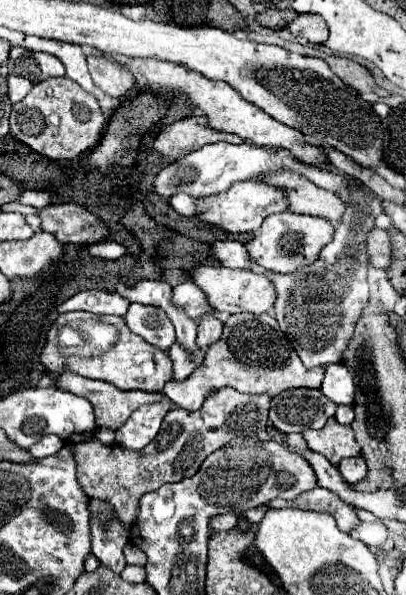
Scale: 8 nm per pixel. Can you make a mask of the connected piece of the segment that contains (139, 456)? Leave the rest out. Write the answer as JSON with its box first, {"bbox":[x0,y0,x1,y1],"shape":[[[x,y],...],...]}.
{"bbox":[70,387,270,525],"shape":[[[224,387],[218,393],[214,393],[214,397],[212,395],[206,397],[202,409],[198,409],[194,413],[184,411],[184,409],[170,411],[162,421],[162,429],[160,429],[158,437],[150,445],[146,445],[142,451],[128,451],[120,445],[102,445],[96,437],[70,445],[74,461],[76,461],[78,483],[88,497],[102,499],[108,505],[112,505],[118,521],[122,521],[124,525],[132,525],[138,515],[138,501],[144,493],[156,491],[166,483],[174,483],[174,481],[182,481],[184,477],[192,477],[198,471],[198,467],[202,465],[202,461],[212,451],[224,447],[230,439],[234,439],[238,435],[256,435],[256,433],[264,431],[268,425],[268,409],[270,409],[268,395],[246,395],[246,393],[238,393],[236,389]]]}

